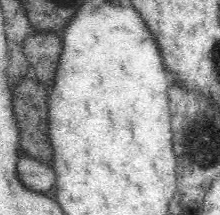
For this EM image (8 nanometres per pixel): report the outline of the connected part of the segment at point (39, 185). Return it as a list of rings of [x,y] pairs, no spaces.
[[[23,154],[16,164],[16,173],[30,191],[44,193],[54,187],[56,172],[53,168]]]

